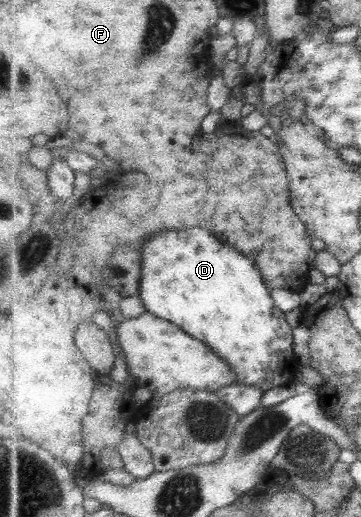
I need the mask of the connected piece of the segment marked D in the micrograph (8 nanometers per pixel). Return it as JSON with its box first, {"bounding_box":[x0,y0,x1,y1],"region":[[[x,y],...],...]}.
{"bounding_box":[139,227,302,391],"region":[[[199,227],[197,229],[169,230],[151,233],[147,237],[147,241],[143,243],[143,247],[141,247],[141,255],[143,256],[143,261],[141,263],[141,281],[139,281],[141,287],[139,287],[139,296],[145,302],[147,312],[161,317],[161,319],[172,321],[187,333],[193,333],[193,337],[205,341],[219,357],[223,357],[229,365],[233,365],[232,369],[237,374],[239,384],[256,386],[263,391],[269,391],[274,387],[294,383],[302,369],[301,361],[297,359],[296,350],[294,349],[294,329],[287,323],[284,311],[280,307],[277,307],[276,301],[262,276],[260,267],[252,258],[249,258],[245,253],[239,253],[235,246],[223,243],[220,238],[212,233],[212,230],[199,229]]]}

